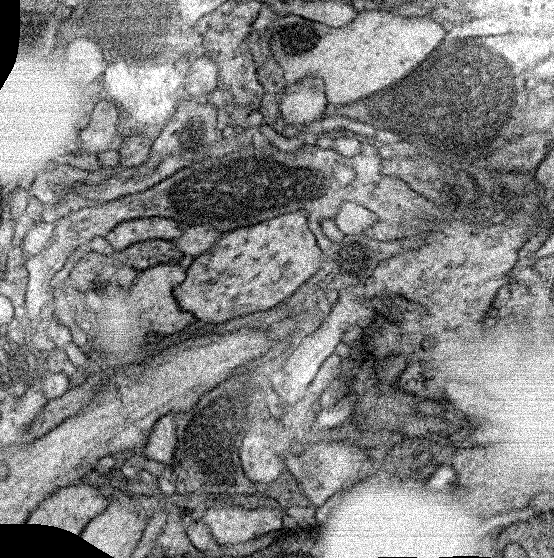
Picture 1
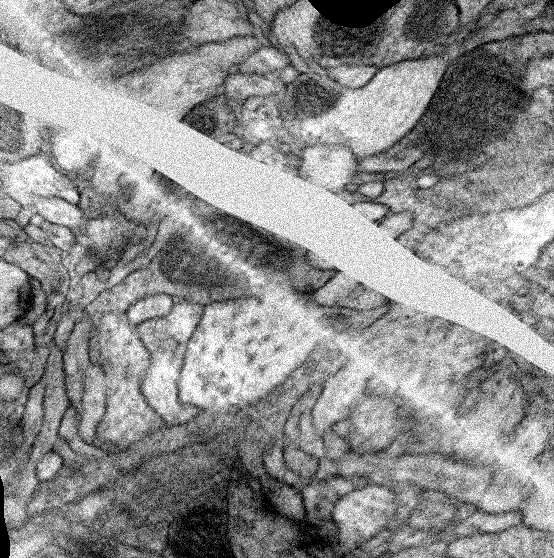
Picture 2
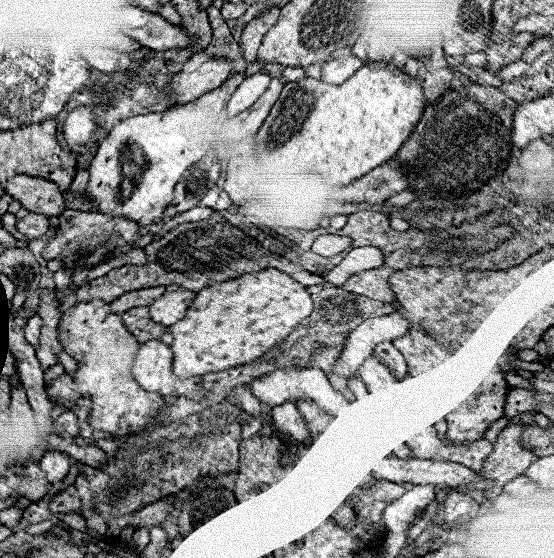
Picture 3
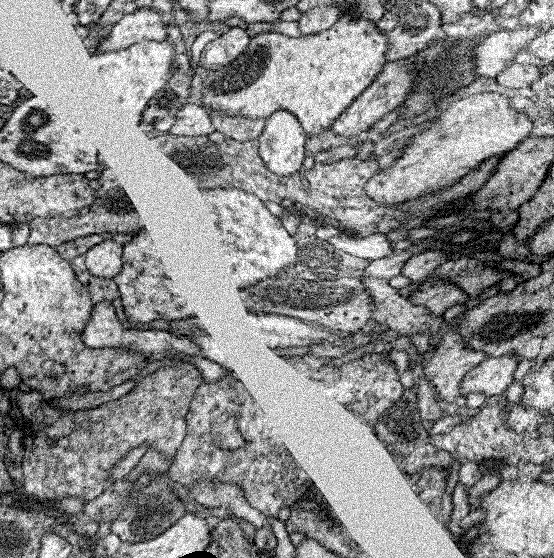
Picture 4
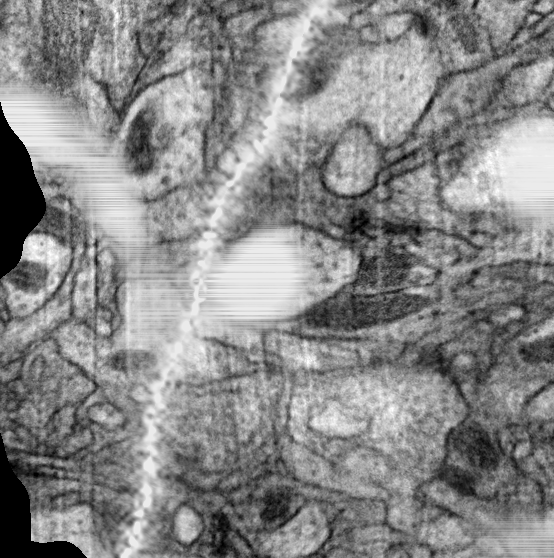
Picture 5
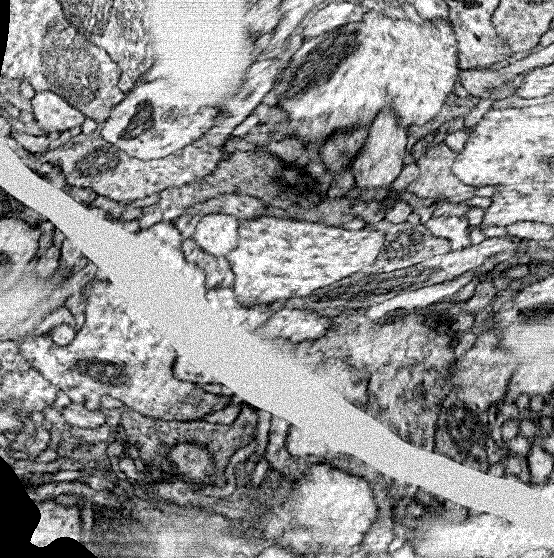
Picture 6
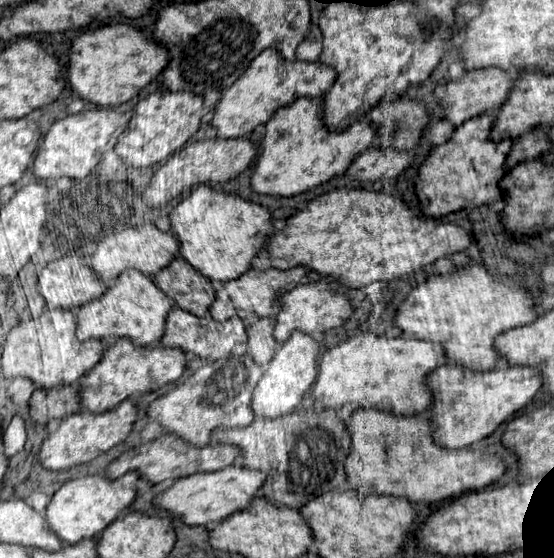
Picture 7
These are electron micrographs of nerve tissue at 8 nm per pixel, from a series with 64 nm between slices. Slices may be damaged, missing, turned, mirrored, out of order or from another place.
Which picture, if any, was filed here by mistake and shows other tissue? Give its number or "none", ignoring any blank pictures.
7

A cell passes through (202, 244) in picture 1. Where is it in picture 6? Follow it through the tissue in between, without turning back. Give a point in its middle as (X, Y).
(217, 234)

